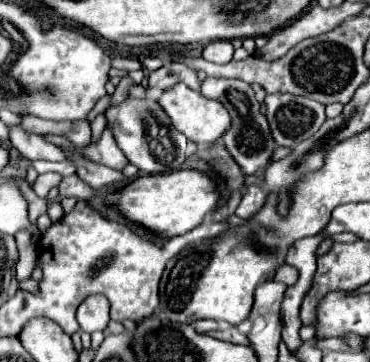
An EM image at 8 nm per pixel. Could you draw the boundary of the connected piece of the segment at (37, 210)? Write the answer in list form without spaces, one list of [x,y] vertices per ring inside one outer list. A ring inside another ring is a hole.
[[[17,178],[17,184],[19,184],[19,188],[21,188],[21,193],[24,198],[27,198],[27,202],[29,202],[29,218],[31,218],[31,222],[35,222],[41,214],[47,212],[49,202],[47,202],[45,198],[39,198],[39,196],[31,190],[31,187],[25,179]]]

